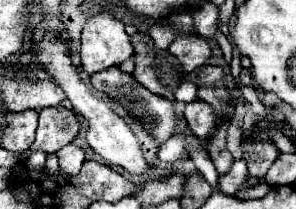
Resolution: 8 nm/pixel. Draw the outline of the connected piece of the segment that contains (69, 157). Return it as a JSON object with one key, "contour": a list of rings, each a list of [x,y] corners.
{"contour":[[[67,144],[63,146],[59,152],[57,152],[57,158],[59,158],[59,168],[61,168],[61,174],[65,176],[77,176],[77,172],[81,170],[81,164],[83,164],[83,150],[75,144]]]}

